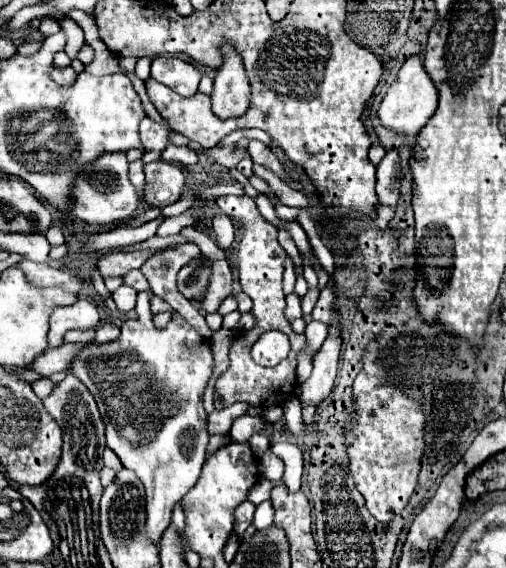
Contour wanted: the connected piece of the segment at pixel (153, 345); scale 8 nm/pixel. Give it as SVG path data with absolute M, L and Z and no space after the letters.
M142 312L138 320L126 320L122 324L122 334L116 342L108 342L104 346L90 344L94 338L94 330L84 332L66 332L64 342L82 342L88 344L74 364L70 372L74 372L82 384L96 398L98 410L106 424L106 444L112 448L122 460L124 468L134 470L146 488L146 536L156 544L162 532L170 524L172 508L182 496L196 484L202 464L206 460L208 446L208 430L206 430L206 412L202 406L202 392L212 374L212 350L208 338L200 336L184 318L170 320L164 330L154 328L148 316Z

